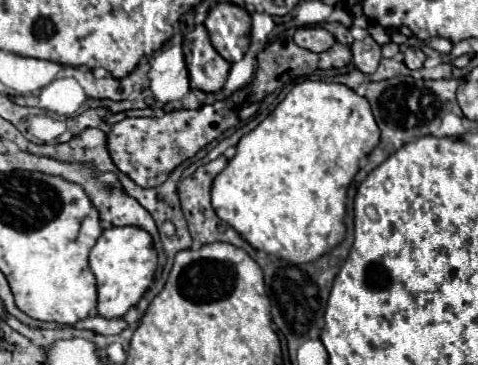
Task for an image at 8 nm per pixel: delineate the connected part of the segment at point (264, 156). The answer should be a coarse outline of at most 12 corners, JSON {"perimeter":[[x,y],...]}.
{"perimeter":[[304,80],[212,184],[212,208],[294,264],[342,242],[366,98]]}

